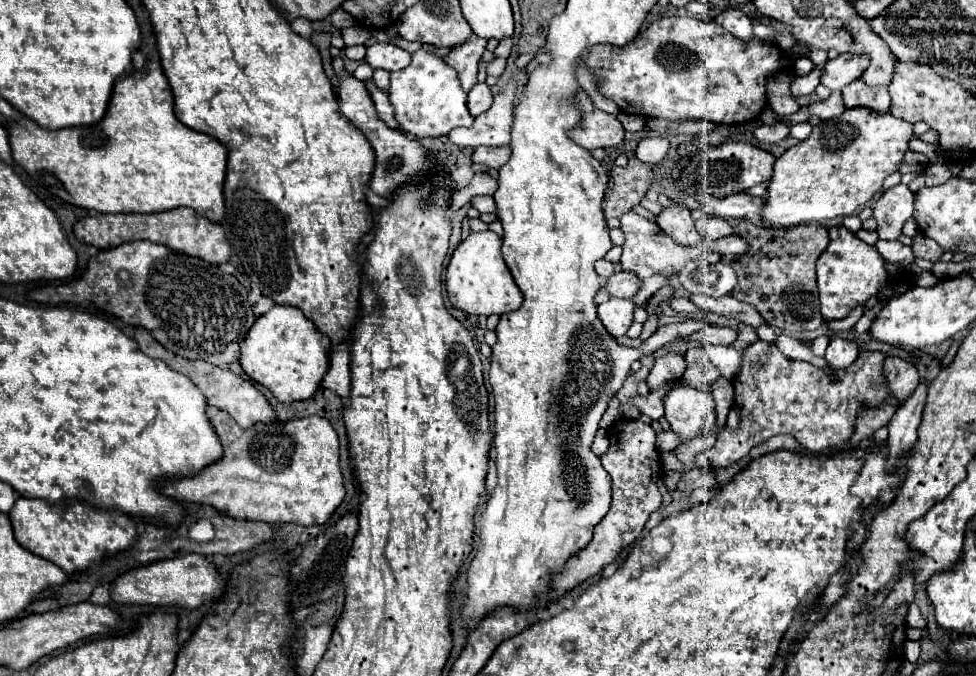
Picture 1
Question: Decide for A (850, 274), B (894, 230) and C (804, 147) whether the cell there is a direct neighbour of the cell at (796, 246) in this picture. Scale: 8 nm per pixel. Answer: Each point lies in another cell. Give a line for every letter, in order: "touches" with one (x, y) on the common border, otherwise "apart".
A: touches (816, 277)
B: apart
C: touches (794, 226)

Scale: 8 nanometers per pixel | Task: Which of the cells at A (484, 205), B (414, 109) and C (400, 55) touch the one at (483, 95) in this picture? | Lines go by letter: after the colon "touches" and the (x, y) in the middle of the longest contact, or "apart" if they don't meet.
A: apart
B: touches (467, 107)
C: apart

